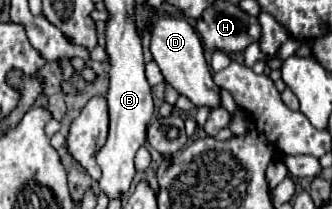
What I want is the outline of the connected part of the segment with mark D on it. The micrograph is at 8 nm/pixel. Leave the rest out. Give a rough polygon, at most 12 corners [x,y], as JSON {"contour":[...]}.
{"contour":[[157,16],[151,54],[197,108],[221,106],[187,20]]}

